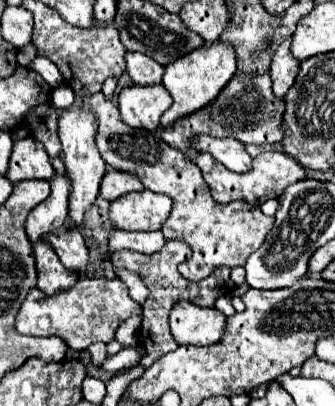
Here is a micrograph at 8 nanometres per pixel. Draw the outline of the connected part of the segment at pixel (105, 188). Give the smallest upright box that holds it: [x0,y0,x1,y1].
[101,171,143,201]

